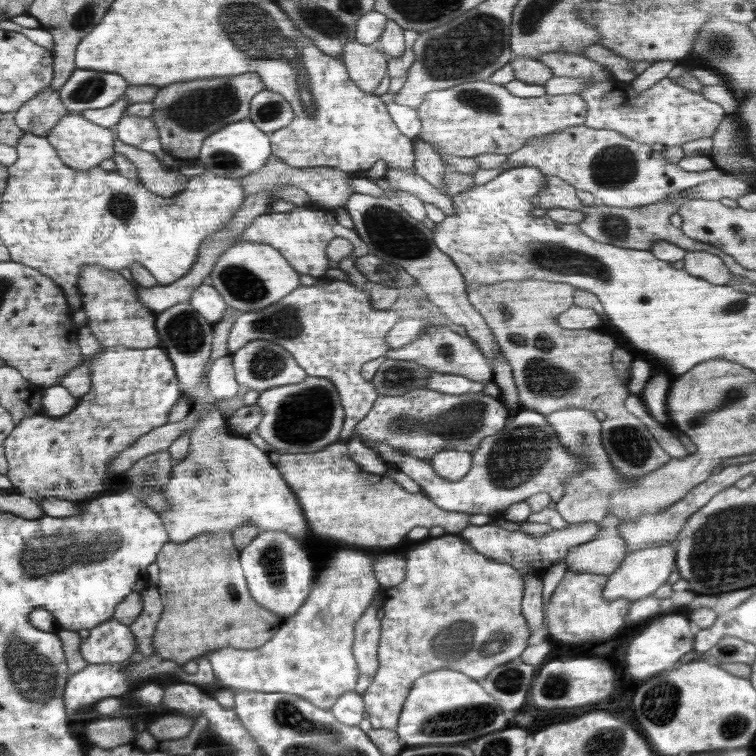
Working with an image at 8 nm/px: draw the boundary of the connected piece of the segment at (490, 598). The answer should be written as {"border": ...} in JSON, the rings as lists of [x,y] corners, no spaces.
{"border":[[[445,534],[441,537],[429,537],[428,539],[421,541],[419,546],[412,548],[406,554],[406,578],[404,582],[392,587],[383,589],[383,594],[386,596],[385,603],[381,608],[380,613],[380,631],[381,638],[378,643],[378,670],[375,674],[374,680],[368,686],[368,689],[362,693],[363,703],[365,711],[368,712],[368,718],[372,724],[372,728],[380,730],[382,728],[386,730],[395,730],[397,727],[404,701],[410,689],[416,679],[438,669],[452,669],[463,672],[466,676],[473,678],[477,681],[482,681],[488,673],[492,672],[497,666],[502,666],[505,662],[510,662],[514,658],[518,658],[522,651],[528,646],[528,639],[531,636],[531,629],[529,628],[528,621],[524,619],[522,615],[521,600],[524,594],[524,578],[521,571],[514,569],[508,564],[497,561],[496,559],[487,558],[482,554],[479,554],[468,545],[464,539],[458,535]]]}

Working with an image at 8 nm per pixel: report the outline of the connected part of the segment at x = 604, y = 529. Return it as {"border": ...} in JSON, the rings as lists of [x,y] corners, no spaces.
{"border":[[[609,515],[600,523],[600,535],[574,546],[564,560],[569,571],[612,574],[631,554],[619,532],[619,519]]]}

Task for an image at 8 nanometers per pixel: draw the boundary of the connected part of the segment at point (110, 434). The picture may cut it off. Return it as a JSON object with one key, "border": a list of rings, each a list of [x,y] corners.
{"border":[[[111,347],[110,349],[102,349],[102,351],[98,351],[98,355],[94,355],[94,357],[90,359],[90,367],[88,367],[88,370],[90,370],[90,390],[84,394],[84,396],[78,398],[78,402],[76,406],[74,406],[74,409],[70,411],[70,414],[57,419],[52,419],[50,416],[45,415],[24,416],[18,425],[15,425],[10,436],[8,436],[2,444],[7,456],[8,466],[11,467],[8,469],[7,476],[12,482],[13,491],[26,495],[27,498],[34,500],[36,503],[43,499],[50,498],[88,502],[88,500],[97,498],[97,496],[112,494],[112,492],[114,492],[114,486],[123,481],[126,472],[120,473],[112,471],[112,469],[108,467],[110,466],[110,462],[112,462],[120,452],[124,452],[126,448],[130,448],[138,438],[148,434],[150,430],[154,430],[155,428],[164,426],[164,424],[168,423],[168,414],[170,414],[172,406],[178,402],[178,398],[183,396],[172,361],[170,360],[168,353],[160,347],[148,347],[147,349]]]}

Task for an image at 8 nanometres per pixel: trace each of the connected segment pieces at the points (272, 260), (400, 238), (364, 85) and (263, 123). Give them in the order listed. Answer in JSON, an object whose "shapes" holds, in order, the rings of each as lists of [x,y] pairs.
{"shapes":[[[[256,242],[232,244],[214,264],[207,281],[224,298],[228,308],[254,312],[268,308],[298,289],[300,273],[272,246]]],[[[352,193],[352,196],[348,198],[344,208],[350,215],[350,218],[354,223],[354,230],[358,233],[362,242],[368,247],[368,252],[378,258],[386,259],[400,265],[408,274],[412,275],[416,279],[417,286],[427,295],[438,308],[440,312],[450,320],[450,323],[456,323],[464,325],[467,335],[474,339],[474,343],[478,345],[478,349],[488,357],[488,360],[492,362],[492,359],[502,353],[497,341],[494,340],[494,336],[490,327],[486,324],[482,315],[470,304],[469,298],[466,293],[466,283],[464,283],[464,277],[460,273],[460,269],[454,264],[454,261],[442,250],[438,249],[434,245],[434,239],[432,236],[432,230],[426,227],[418,219],[410,217],[406,211],[388,195],[370,196],[364,193]]],[[[355,37],[354,40],[345,42],[341,59],[346,65],[349,78],[364,92],[374,94],[373,91],[379,86],[382,78],[387,75],[388,56],[380,51],[378,45],[361,44]]],[[[262,90],[252,98],[249,106],[249,119],[262,132],[271,133],[288,126],[294,118],[290,103],[276,92]]]]}

